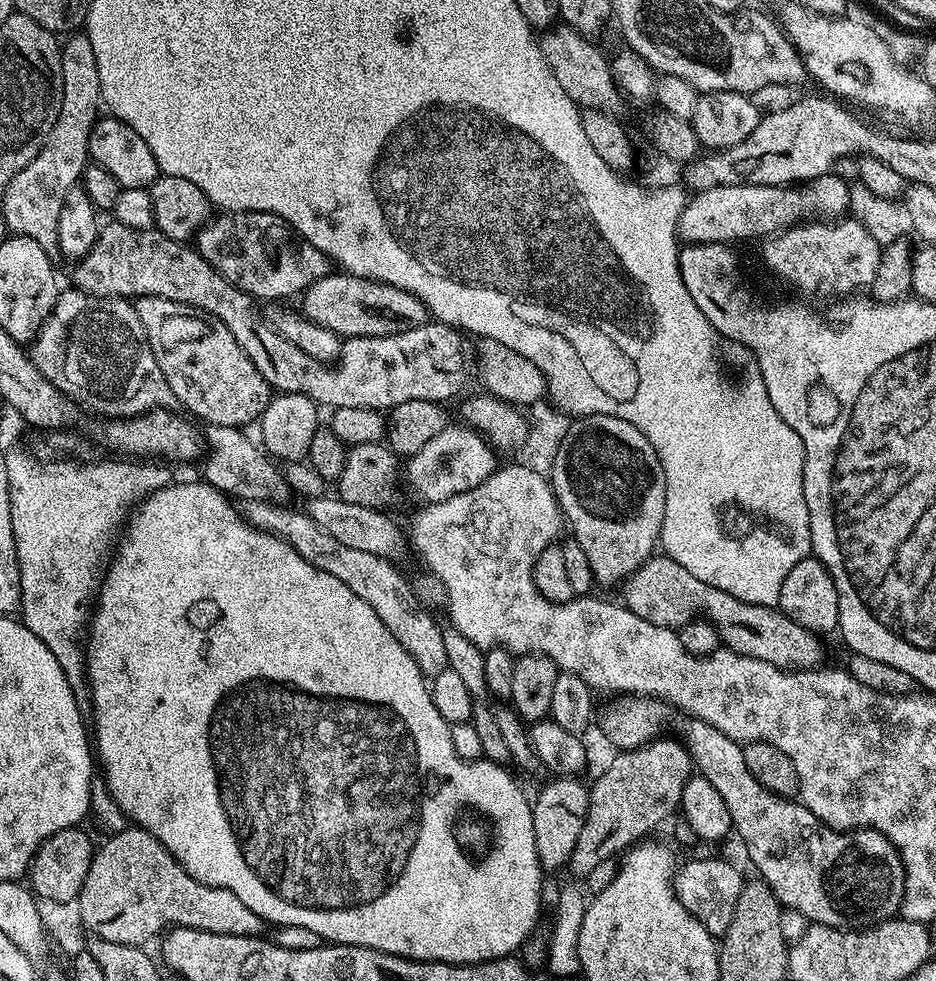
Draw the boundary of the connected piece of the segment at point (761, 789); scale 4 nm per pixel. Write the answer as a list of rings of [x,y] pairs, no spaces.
[[[688,716],[677,726],[676,732],[680,743],[688,749],[695,771],[704,776],[706,782],[710,782],[710,786],[722,794],[722,798],[726,798],[726,810],[730,810],[735,835],[740,835],[753,866],[760,871],[757,872],[759,879],[768,883],[781,906],[798,910],[813,924],[845,930],[871,928],[873,924],[893,919],[899,913],[906,886],[904,863],[896,847],[881,832],[873,828],[840,832],[837,828],[821,824],[803,803],[766,790],[766,786],[762,786],[762,782],[750,774],[743,747],[722,734],[722,730],[710,726],[710,722]]]

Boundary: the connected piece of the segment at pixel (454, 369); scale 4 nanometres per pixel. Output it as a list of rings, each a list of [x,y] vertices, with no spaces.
[[[109,222],[108,225],[99,229],[96,241],[87,256],[75,265],[76,273],[73,274],[72,280],[77,289],[85,292],[87,296],[110,296],[113,298],[135,298],[137,296],[157,296],[158,298],[166,298],[172,300],[177,306],[189,304],[189,309],[199,310],[201,313],[207,314],[211,319],[221,320],[230,330],[230,334],[234,334],[234,342],[238,342],[238,346],[242,346],[242,350],[246,350],[246,358],[250,358],[250,362],[254,362],[254,366],[258,370],[258,374],[262,374],[262,378],[268,384],[268,387],[275,390],[277,393],[293,392],[294,394],[302,394],[306,398],[315,400],[316,403],[328,410],[337,408],[379,408],[381,410],[391,410],[397,408],[402,402],[414,402],[415,400],[425,400],[426,402],[448,402],[451,396],[456,396],[464,388],[464,383],[468,380],[468,368],[470,372],[470,360],[468,364],[468,344],[465,333],[460,329],[452,327],[451,324],[441,324],[439,322],[429,322],[420,324],[417,328],[410,330],[402,330],[398,334],[386,334],[385,336],[350,336],[341,343],[340,355],[336,357],[334,366],[331,363],[315,360],[310,358],[310,354],[306,354],[306,350],[302,350],[298,346],[294,346],[294,342],[290,342],[281,332],[276,331],[271,323],[268,324],[262,317],[256,313],[257,305],[254,303],[253,297],[246,295],[230,283],[226,278],[222,278],[222,274],[218,270],[214,270],[214,266],[210,266],[210,262],[206,262],[202,258],[200,252],[196,251],[195,247],[189,246],[187,243],[171,240],[168,236],[163,236],[160,232],[147,228],[146,230],[130,230],[130,226],[122,226],[115,222]]]

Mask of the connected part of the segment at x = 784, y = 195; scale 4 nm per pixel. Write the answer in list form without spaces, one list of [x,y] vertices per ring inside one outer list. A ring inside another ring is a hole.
[[[837,174],[820,176],[817,180],[809,180],[799,186],[783,184],[723,184],[707,188],[704,192],[696,192],[688,204],[680,209],[678,236],[681,241],[690,244],[728,244],[732,240],[752,240],[755,236],[767,238],[773,232],[801,223],[802,218],[840,218],[845,215],[848,203],[852,200],[852,192],[848,184]]]

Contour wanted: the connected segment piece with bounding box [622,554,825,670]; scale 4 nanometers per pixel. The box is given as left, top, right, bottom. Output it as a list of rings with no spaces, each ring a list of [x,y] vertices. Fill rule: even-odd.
[[[653,554],[634,574],[630,574],[627,580],[623,581],[624,607],[630,609],[638,618],[646,618],[646,622],[654,622],[654,626],[679,630],[689,622],[697,618],[710,621],[718,630],[720,643],[723,647],[729,648],[731,652],[737,652],[743,656],[753,656],[762,662],[770,662],[774,666],[785,670],[815,670],[825,663],[824,644],[816,632],[807,629],[792,621],[786,613],[781,612],[779,607],[758,606],[750,602],[742,602],[742,598],[734,598],[734,594],[726,594],[726,590],[718,590],[690,574],[686,566],[678,566],[678,562],[671,560],[663,554]]]

